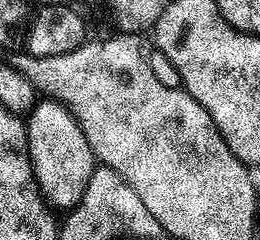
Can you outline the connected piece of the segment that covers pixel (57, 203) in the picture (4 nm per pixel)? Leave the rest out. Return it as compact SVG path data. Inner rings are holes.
M55 99L37 100L27 114L26 124L28 126L28 154L32 160L36 182L50 205L57 210L71 211L82 199L82 191L86 191L86 183L90 183L90 175L98 164L96 156L90 151L90 143L86 143L86 135L82 135L82 127L72 117L72 112L67 106Z

